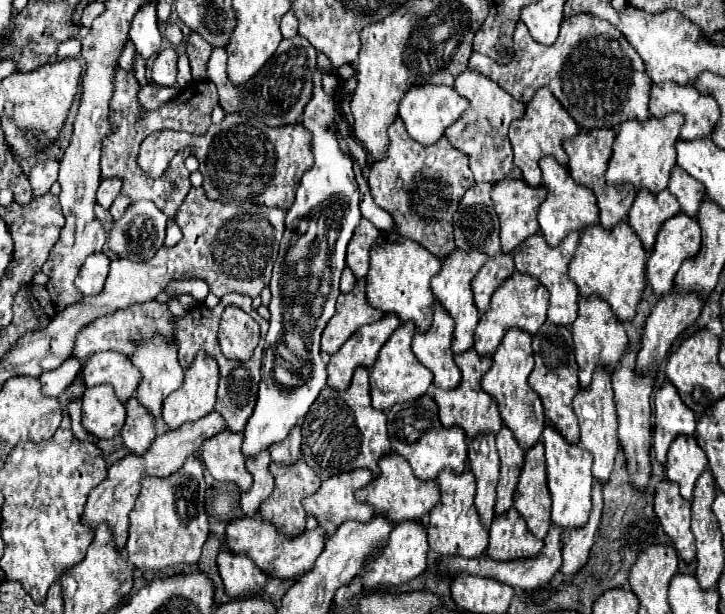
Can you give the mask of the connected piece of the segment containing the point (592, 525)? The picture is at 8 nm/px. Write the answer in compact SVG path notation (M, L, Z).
M596 483L592 491L592 513L584 527L562 531L562 567L560 573L564 577L576 575L588 561L590 549L594 545L594 537L602 517L602 487Z

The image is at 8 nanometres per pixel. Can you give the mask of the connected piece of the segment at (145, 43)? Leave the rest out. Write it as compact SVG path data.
M156 3L144 5L136 13L136 19L132 21L132 27L130 27L130 41L136 45L136 51L142 55L144 61L148 61L160 51L162 35L158 27L158 17L156 17Z

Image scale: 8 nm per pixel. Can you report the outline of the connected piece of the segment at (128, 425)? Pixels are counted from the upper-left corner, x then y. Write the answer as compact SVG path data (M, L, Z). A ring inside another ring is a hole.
M130 399L126 403L126 423L122 427L122 441L134 455L142 455L148 451L152 439L156 437L154 431L154 417L148 415L148 411L138 403L138 399Z

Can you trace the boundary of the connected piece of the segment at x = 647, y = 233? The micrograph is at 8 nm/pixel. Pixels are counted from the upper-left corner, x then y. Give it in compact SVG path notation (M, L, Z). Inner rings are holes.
M642 189L638 191L636 201L630 209L628 223L634 229L634 233L640 237L644 249L650 253L662 223L678 213L680 213L680 203L668 189L660 193L650 193Z

